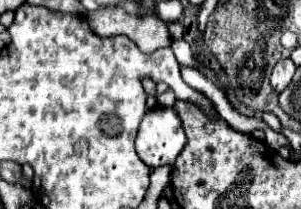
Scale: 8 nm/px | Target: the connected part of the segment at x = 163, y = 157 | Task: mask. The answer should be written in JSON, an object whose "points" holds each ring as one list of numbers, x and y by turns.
{"points":[[156,106,142,118,136,138,136,152,144,164,158,168,172,164,186,146,186,134,172,108]]}

